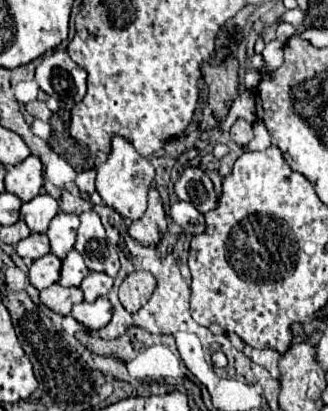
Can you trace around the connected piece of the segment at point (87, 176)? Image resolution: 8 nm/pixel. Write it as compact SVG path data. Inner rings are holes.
M90 169L90 171L82 171L78 173L76 177L76 185L82 193L94 193L96 191L96 169Z

